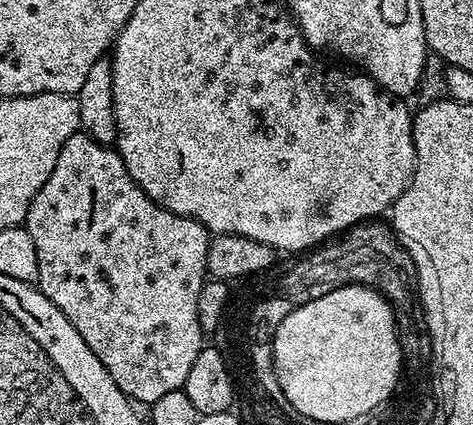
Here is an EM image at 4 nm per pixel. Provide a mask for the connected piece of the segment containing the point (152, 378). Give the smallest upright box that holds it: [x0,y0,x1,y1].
[26,130,210,406]

